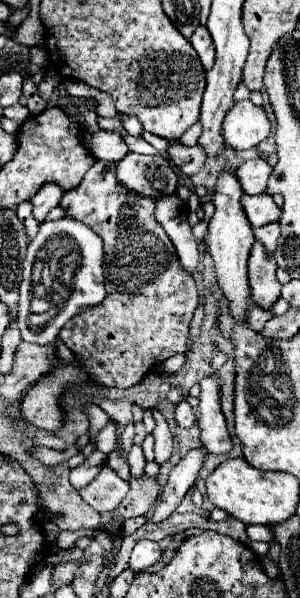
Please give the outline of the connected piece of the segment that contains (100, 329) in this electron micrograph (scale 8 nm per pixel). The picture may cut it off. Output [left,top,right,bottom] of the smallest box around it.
[59,161,199,389]

